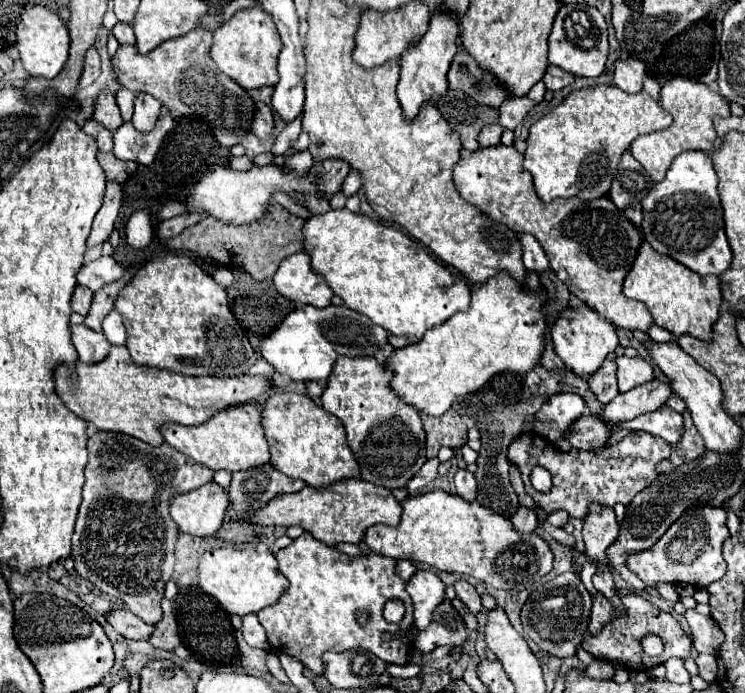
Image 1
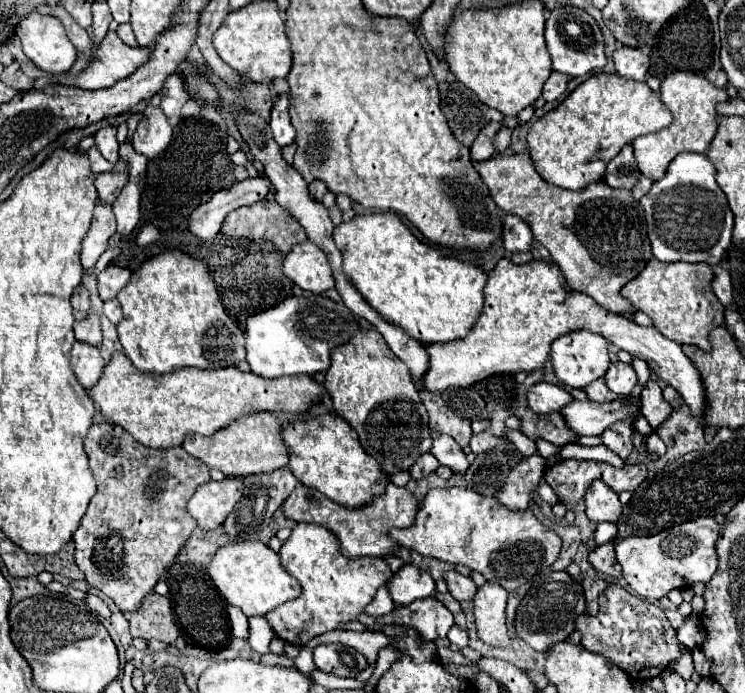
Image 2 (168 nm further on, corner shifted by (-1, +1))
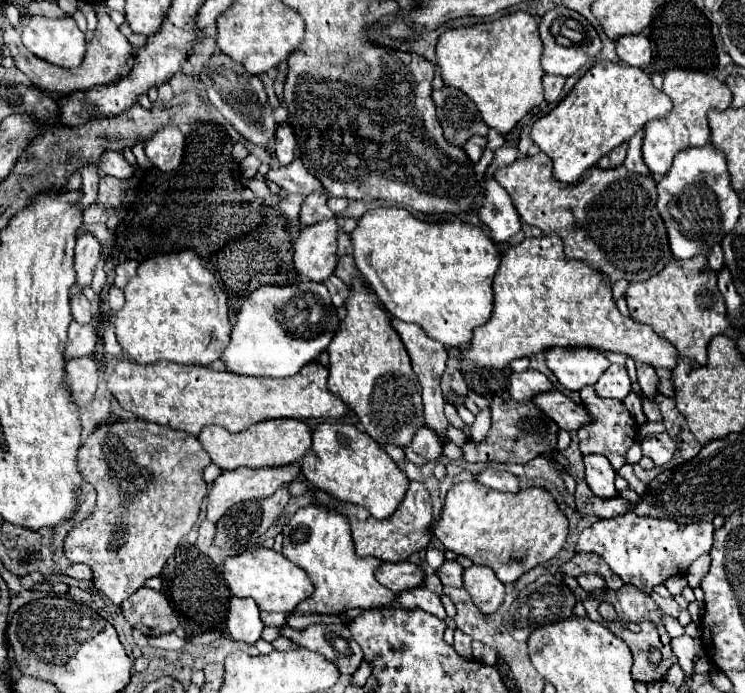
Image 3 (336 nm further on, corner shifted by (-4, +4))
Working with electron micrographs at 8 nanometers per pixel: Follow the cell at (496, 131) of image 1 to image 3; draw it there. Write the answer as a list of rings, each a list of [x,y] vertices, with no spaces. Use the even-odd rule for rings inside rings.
[[[475,135],[473,139],[469,139],[469,143],[465,143],[463,151],[465,151],[465,155],[469,157],[469,161],[475,165],[475,163],[479,161],[479,157],[481,157],[481,153],[483,153],[485,147],[487,147],[487,139]]]

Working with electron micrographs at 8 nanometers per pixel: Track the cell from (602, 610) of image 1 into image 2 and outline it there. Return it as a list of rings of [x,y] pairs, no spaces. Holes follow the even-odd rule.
[[[586,578],[584,582],[582,582],[582,586],[584,586],[584,594],[586,594],[586,604],[588,604],[588,614],[590,616],[594,616],[596,612],[598,612],[598,598],[600,598],[600,594],[606,590],[606,582],[604,580],[600,580],[600,578],[596,578],[596,580],[590,580],[590,578]]]

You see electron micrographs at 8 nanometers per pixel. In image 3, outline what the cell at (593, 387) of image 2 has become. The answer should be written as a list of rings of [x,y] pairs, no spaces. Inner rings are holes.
[[[583,387],[579,391],[581,395],[581,403],[587,411],[587,415],[591,417],[591,423],[593,425],[585,425],[579,429],[579,445],[581,445],[581,453],[587,455],[587,453],[601,453],[609,459],[611,467],[615,471],[621,469],[621,465],[625,463],[625,453],[627,449],[637,441],[637,425],[635,425],[635,419],[633,415],[627,411],[627,407],[623,405],[623,401],[619,399],[601,399],[595,395],[593,387]]]

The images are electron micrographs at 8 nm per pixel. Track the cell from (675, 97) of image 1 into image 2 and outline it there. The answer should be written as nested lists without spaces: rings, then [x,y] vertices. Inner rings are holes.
[[[672,72],[664,78],[660,88],[660,98],[666,104],[666,108],[674,114],[674,122],[668,128],[662,128],[658,132],[638,136],[634,146],[634,156],[638,160],[638,166],[642,174],[650,180],[660,180],[666,174],[668,164],[682,152],[704,152],[708,150],[712,138],[718,132],[718,114],[716,104],[726,102],[728,94],[722,88],[716,88],[710,84],[704,76],[694,72]]]

